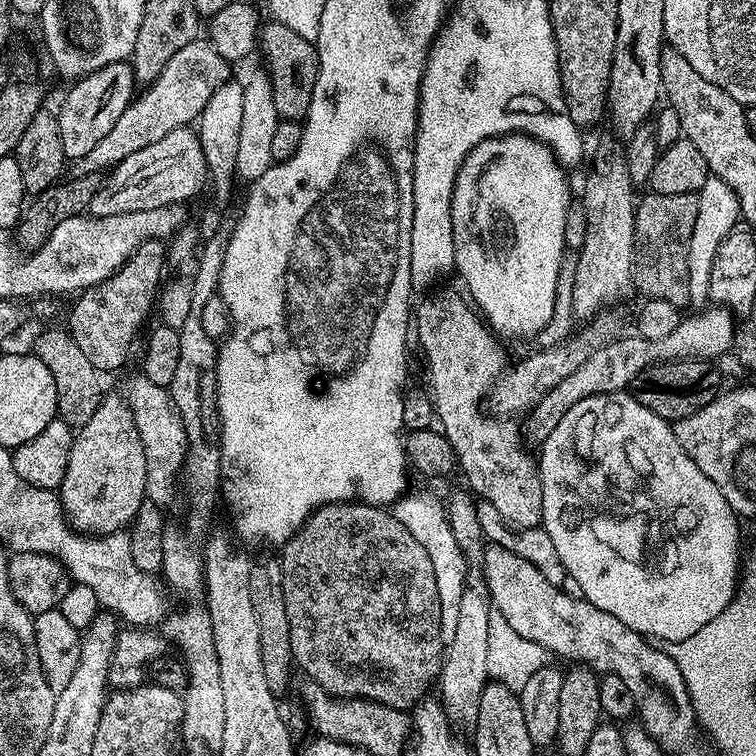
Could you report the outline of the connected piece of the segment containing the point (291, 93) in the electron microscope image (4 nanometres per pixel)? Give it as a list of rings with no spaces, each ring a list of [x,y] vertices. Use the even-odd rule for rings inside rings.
[[[277,22],[265,23],[260,29],[259,55],[264,55],[266,71],[272,80],[274,106],[278,106],[281,120],[303,121],[310,110],[310,98],[314,94],[314,82],[318,78],[318,54],[316,45],[289,26]]]

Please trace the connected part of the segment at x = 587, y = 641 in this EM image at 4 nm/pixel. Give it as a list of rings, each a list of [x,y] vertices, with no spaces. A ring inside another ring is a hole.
[[[491,543],[485,547],[482,553],[482,571],[484,580],[488,584],[491,607],[506,618],[506,622],[515,633],[522,634],[523,638],[528,638],[530,642],[544,647],[553,657],[561,656],[562,659],[568,660],[567,662],[585,664],[597,674],[606,672],[618,674],[618,678],[622,678],[623,684],[634,697],[635,715],[640,716],[641,720],[639,723],[665,753],[684,752],[695,742],[698,721],[692,699],[686,690],[682,670],[678,670],[674,658],[668,655],[663,647],[649,642],[639,632],[630,630],[626,622],[618,622],[614,614],[606,614],[606,610],[598,610],[598,606],[591,604],[589,600],[563,592],[565,589],[559,584],[550,582],[550,578],[546,578],[546,574],[538,570],[538,566],[531,564],[524,556],[514,554],[497,544]]]

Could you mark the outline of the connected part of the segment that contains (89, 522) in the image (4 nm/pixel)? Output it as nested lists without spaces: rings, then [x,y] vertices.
[[[105,395],[97,409],[85,424],[79,425],[72,437],[70,462],[66,462],[66,474],[62,478],[58,495],[64,514],[73,528],[85,534],[103,534],[127,529],[138,514],[138,506],[146,499],[146,454],[142,454],[142,438],[138,426],[134,426],[134,414],[123,395]]]

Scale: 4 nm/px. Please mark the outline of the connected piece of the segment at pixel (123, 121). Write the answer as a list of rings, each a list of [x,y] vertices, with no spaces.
[[[197,38],[182,46],[182,50],[178,50],[178,54],[174,54],[174,58],[166,62],[166,67],[162,69],[162,74],[158,74],[155,82],[147,85],[130,102],[130,106],[126,106],[118,122],[114,122],[114,127],[106,133],[106,138],[102,138],[102,142],[98,142],[98,146],[94,146],[90,154],[71,165],[71,175],[89,176],[92,172],[111,170],[130,158],[130,154],[138,154],[138,150],[158,142],[158,138],[166,138],[166,134],[199,121],[214,90],[218,90],[229,80],[228,68],[229,61],[224,60],[222,54],[218,54],[218,50],[214,50],[207,39]]]

